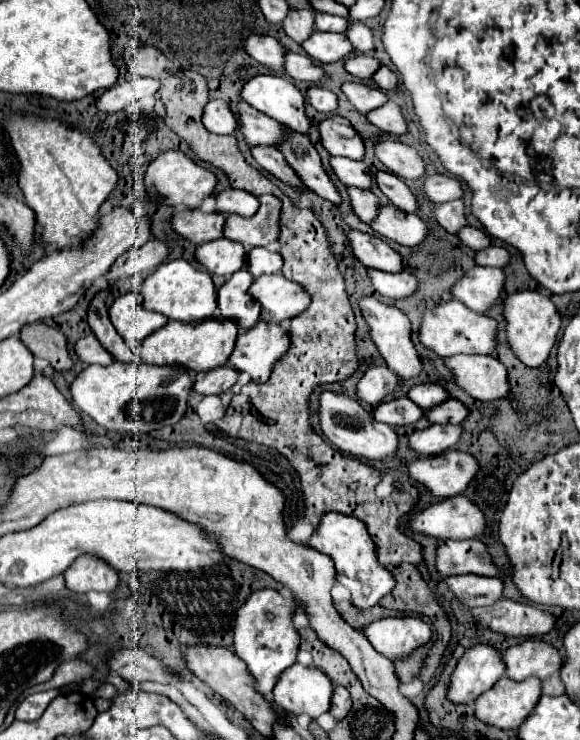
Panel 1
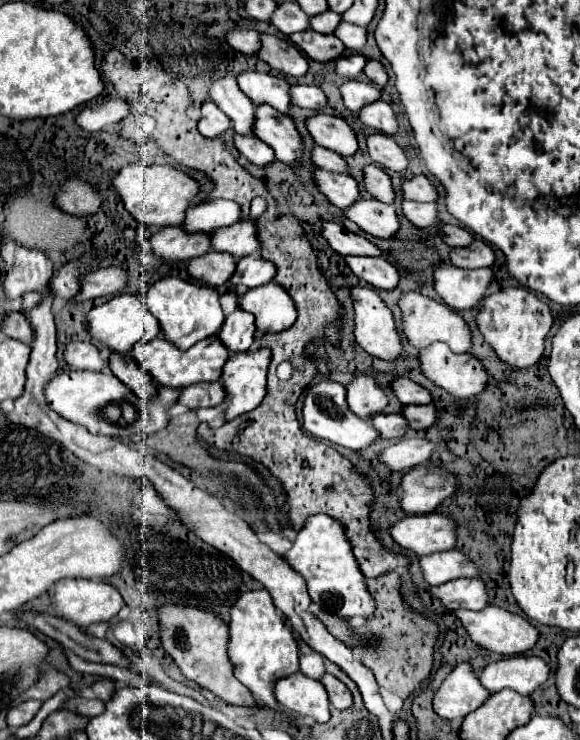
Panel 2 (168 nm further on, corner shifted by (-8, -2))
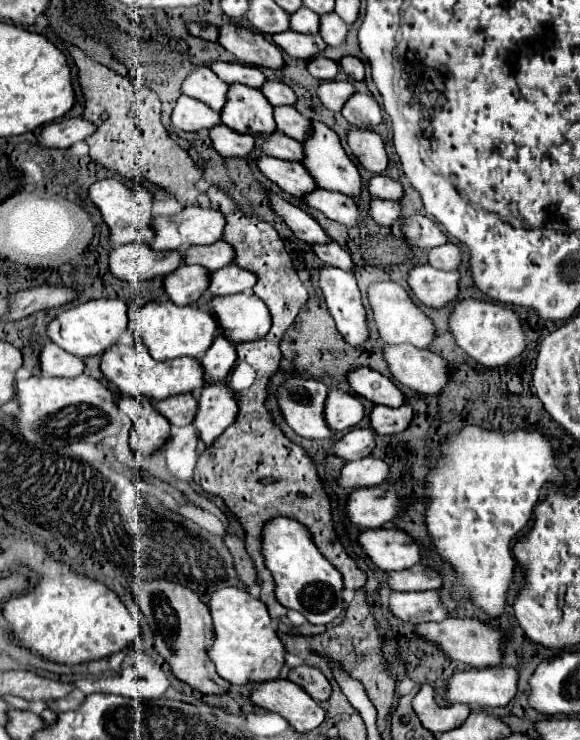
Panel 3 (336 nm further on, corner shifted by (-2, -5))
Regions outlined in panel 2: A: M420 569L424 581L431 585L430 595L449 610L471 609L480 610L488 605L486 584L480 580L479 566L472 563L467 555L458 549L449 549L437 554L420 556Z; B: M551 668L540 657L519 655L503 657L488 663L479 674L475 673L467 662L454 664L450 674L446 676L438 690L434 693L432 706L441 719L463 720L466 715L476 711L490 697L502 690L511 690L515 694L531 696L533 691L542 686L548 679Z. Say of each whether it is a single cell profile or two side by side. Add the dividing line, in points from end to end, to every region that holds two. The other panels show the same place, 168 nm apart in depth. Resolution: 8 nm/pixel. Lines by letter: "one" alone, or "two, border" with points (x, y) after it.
A: two, border (478, 578), (453, 578), (442, 584), (432, 586)
B: two, border (477, 674), (478, 683), (491, 693)

